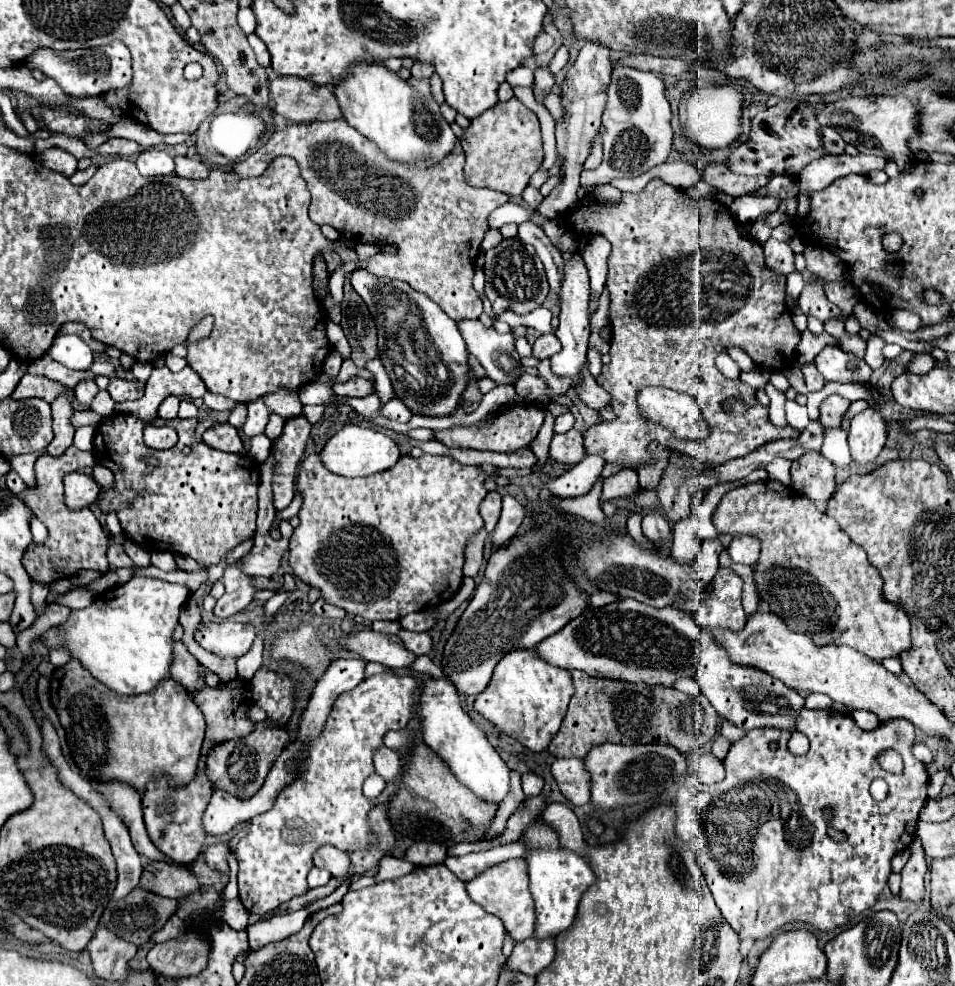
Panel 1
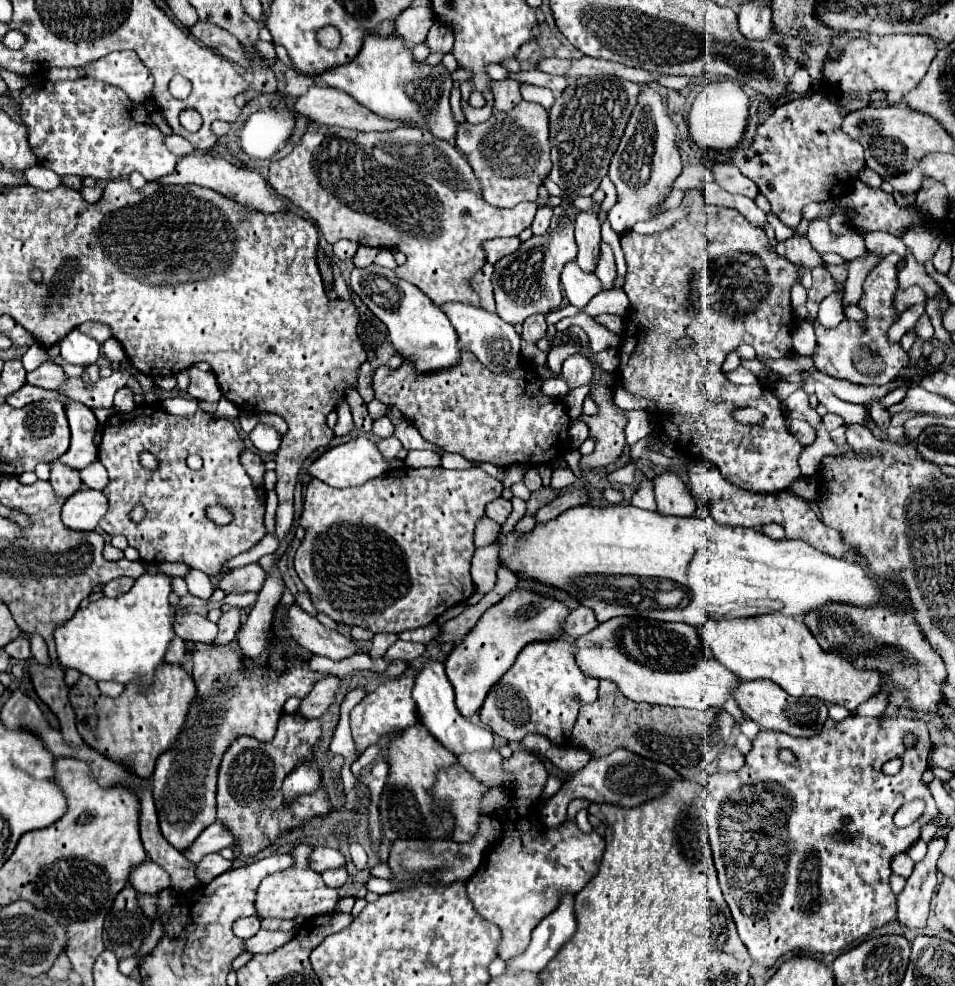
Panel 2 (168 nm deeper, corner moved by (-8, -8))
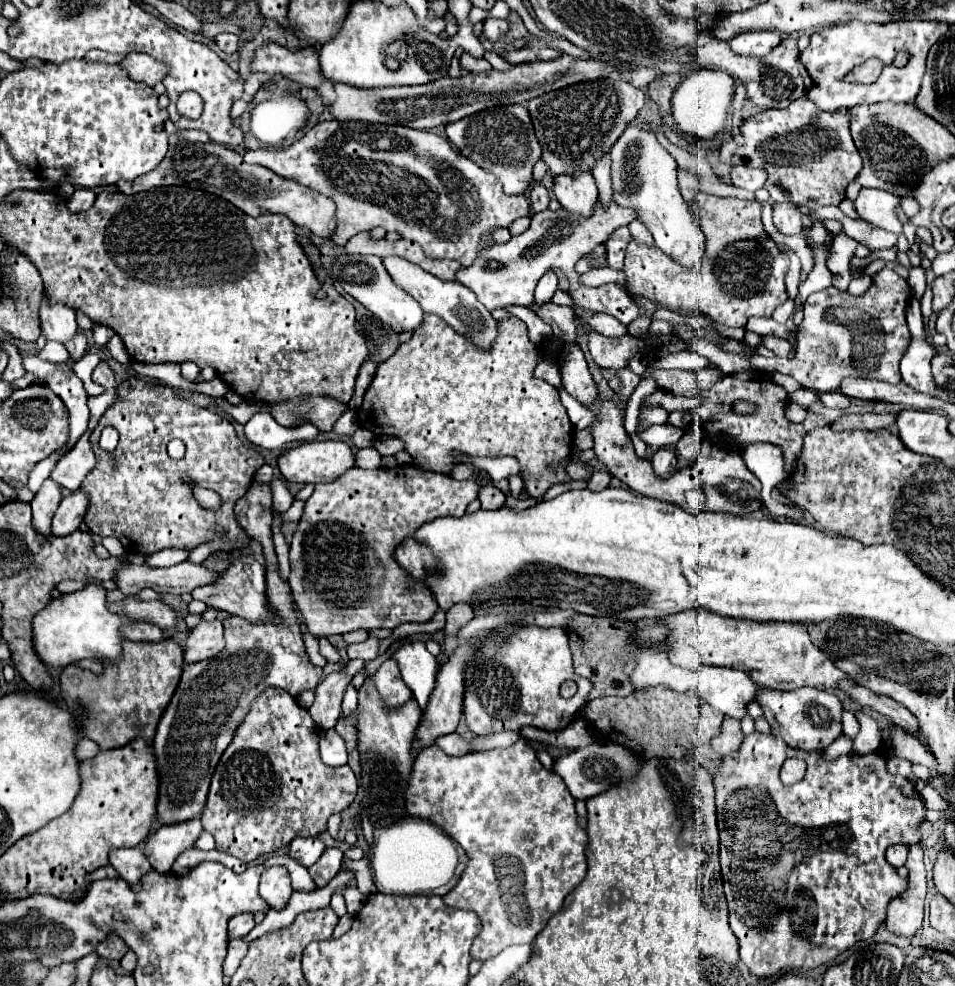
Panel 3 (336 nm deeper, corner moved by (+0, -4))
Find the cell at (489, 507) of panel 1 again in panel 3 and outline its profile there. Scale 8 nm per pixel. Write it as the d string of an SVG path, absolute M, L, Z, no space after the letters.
M483 485L483 489L479 491L479 501L481 509L501 509L505 503L505 495L497 487Z

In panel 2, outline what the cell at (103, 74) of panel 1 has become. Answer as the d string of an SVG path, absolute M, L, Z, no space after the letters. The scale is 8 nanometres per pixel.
M135 51L109 53L107 57L89 63L87 67L89 67L87 77L123 89L135 103L143 103L151 97L153 89L151 71L139 61Z

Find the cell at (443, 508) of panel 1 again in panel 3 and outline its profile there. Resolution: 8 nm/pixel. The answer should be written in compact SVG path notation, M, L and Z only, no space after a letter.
M417 465L393 469L349 469L333 483L315 485L289 547L289 587L313 637L343 635L355 629L395 629L407 621L429 621L439 609L431 587L413 579L397 561L395 549L419 525L439 517L463 517L483 483L457 481Z

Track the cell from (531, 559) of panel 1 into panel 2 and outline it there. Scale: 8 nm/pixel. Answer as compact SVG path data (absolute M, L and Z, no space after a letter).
M515 589L503 601L493 605L445 661L445 673L455 689L455 705L459 707L459 713L469 719L481 709L487 691L499 677L503 677L527 643L561 637L561 627L567 615L569 609L563 603L523 589Z

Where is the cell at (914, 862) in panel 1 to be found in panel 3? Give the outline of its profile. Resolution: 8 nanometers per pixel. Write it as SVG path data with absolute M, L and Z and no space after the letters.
M919 845L909 847L905 867L909 871L907 889L889 903L885 919L885 927L895 935L913 935L924 918L927 872L923 865L923 849Z

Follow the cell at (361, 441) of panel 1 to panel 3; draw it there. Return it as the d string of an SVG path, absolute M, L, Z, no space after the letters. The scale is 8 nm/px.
M313 441L279 457L283 477L297 483L331 483L351 467L355 467L355 451L343 441Z

